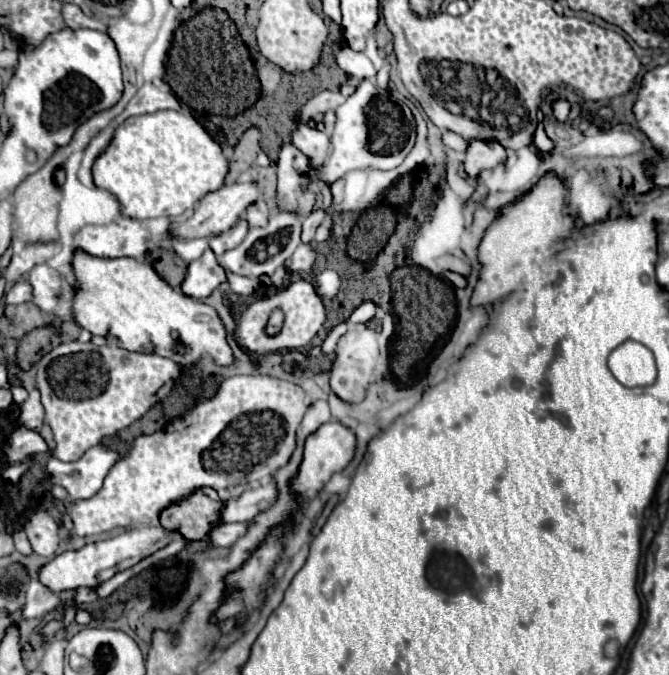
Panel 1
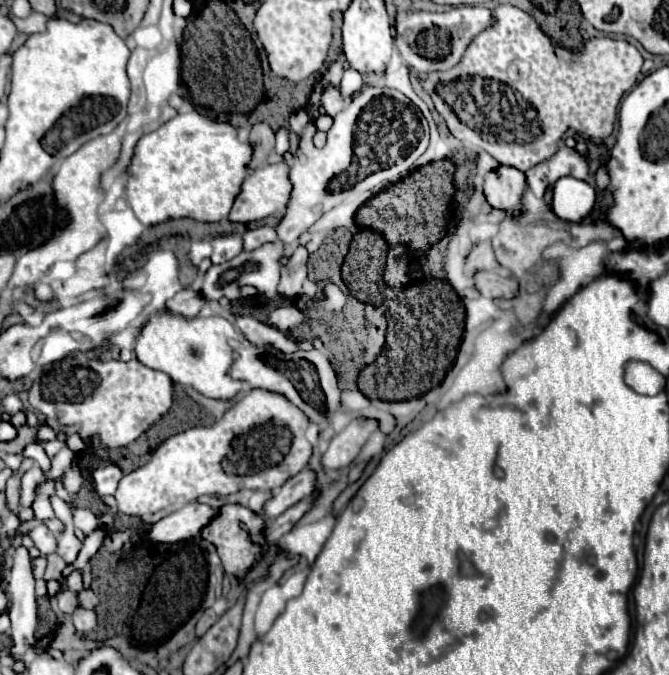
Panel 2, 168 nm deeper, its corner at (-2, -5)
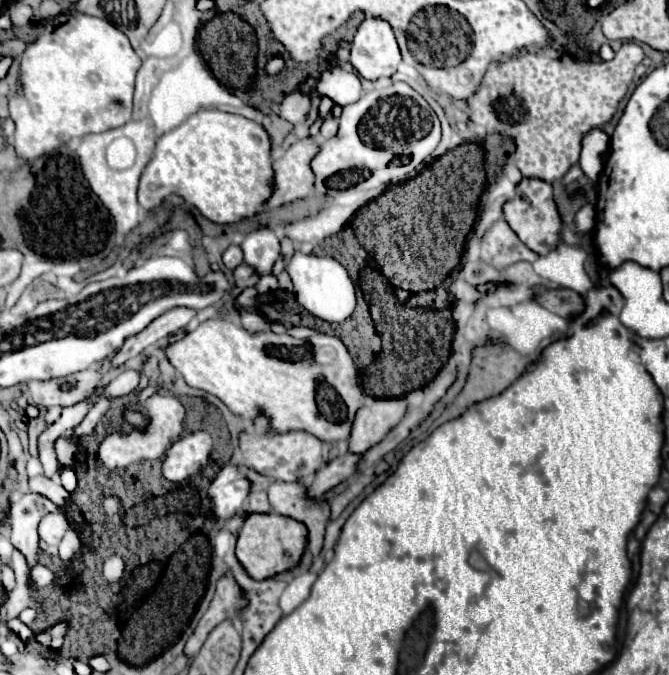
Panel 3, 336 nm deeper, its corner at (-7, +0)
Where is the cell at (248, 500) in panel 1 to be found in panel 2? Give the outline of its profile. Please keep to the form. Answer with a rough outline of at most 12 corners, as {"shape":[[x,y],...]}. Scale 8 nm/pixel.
{"shape":[[301,470],[273,492],[265,518],[277,518],[317,486],[317,474]]}

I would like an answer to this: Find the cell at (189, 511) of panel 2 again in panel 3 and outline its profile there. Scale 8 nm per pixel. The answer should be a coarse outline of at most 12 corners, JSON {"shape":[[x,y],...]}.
{"shape":[[222,467],[208,485],[210,515],[232,519],[250,483],[236,467]]}

